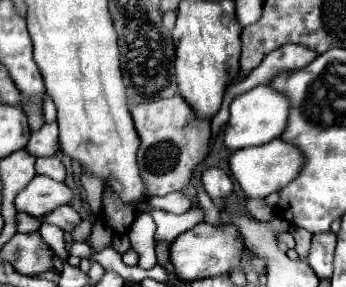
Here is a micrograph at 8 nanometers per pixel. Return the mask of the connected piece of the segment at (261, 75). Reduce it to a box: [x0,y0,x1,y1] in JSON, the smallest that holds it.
[210,44,318,144]

